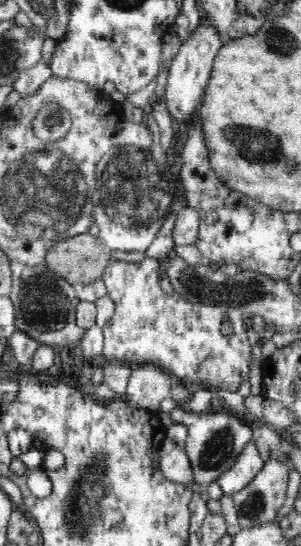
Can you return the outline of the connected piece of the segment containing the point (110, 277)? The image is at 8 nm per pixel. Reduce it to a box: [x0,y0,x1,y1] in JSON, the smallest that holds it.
[101,257,255,392]

